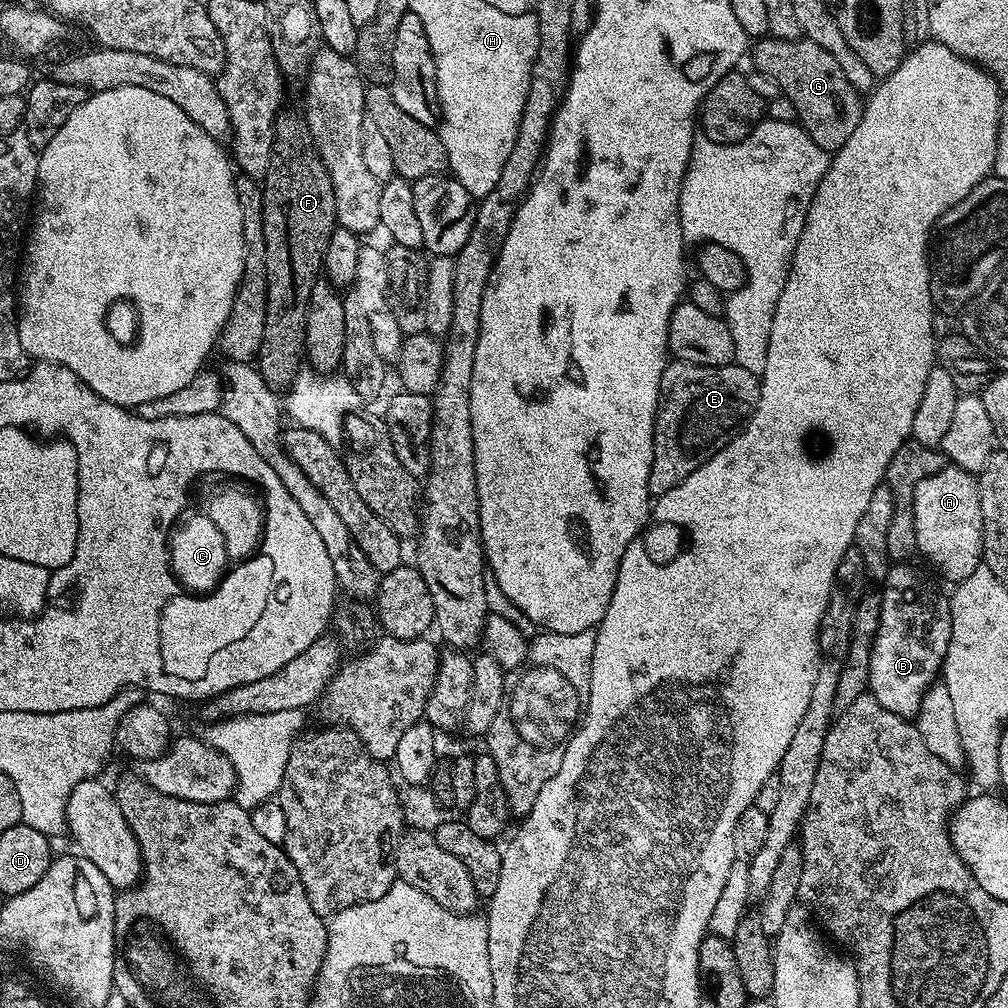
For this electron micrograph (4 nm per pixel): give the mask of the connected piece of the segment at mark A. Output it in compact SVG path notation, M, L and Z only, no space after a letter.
M953 464L945 465L938 474L931 475L918 482L915 487L914 502L915 542L919 555L923 555L929 564L948 582L965 583L969 576L983 563L982 546L982 508L980 487L977 477Z

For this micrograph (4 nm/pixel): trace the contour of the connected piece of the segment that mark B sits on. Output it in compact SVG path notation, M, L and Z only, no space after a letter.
M893 563L879 589L878 634L870 650L867 686L870 695L886 710L905 718L915 717L929 687L937 683L952 633L952 609L946 596L927 584L910 565Z

